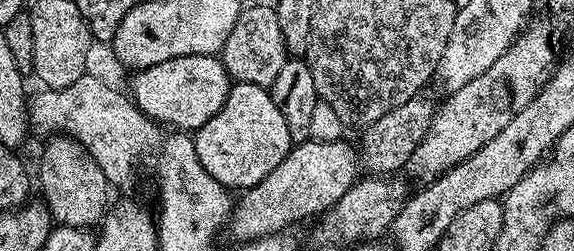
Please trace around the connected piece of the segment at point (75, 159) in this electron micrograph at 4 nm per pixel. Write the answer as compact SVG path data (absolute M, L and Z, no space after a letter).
M57 134L50 137L41 154L39 164L39 182L45 197L44 203L54 223L60 227L83 228L96 227L109 208L111 185L90 152L73 137Z

